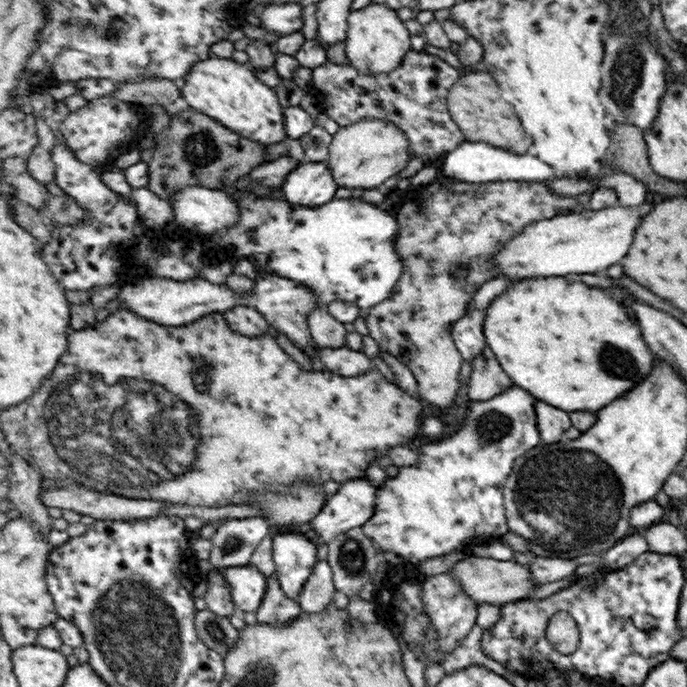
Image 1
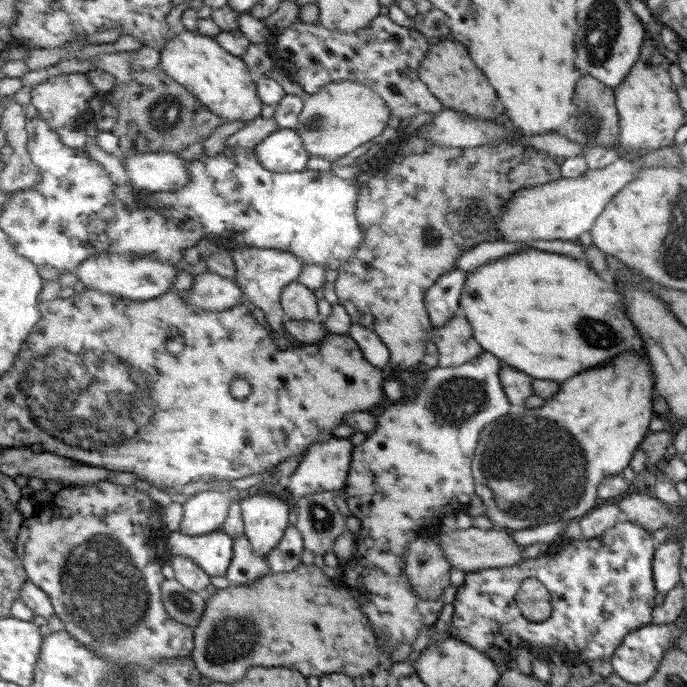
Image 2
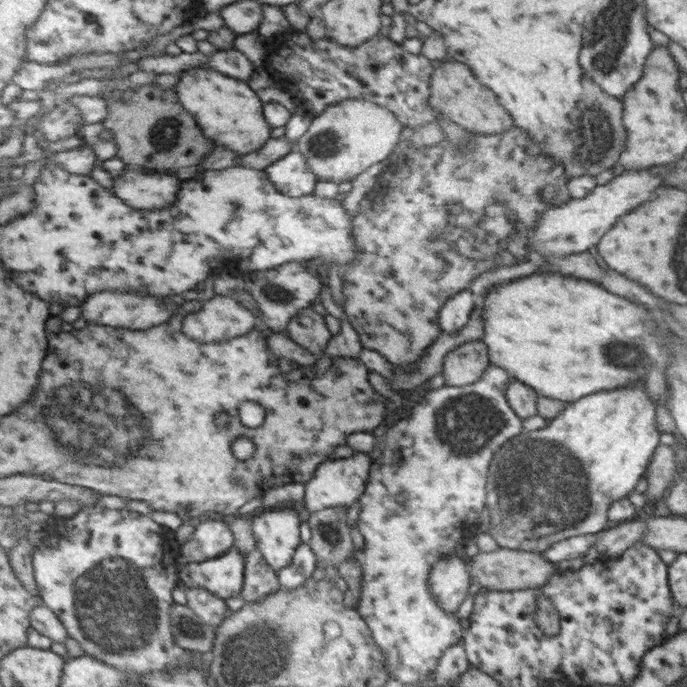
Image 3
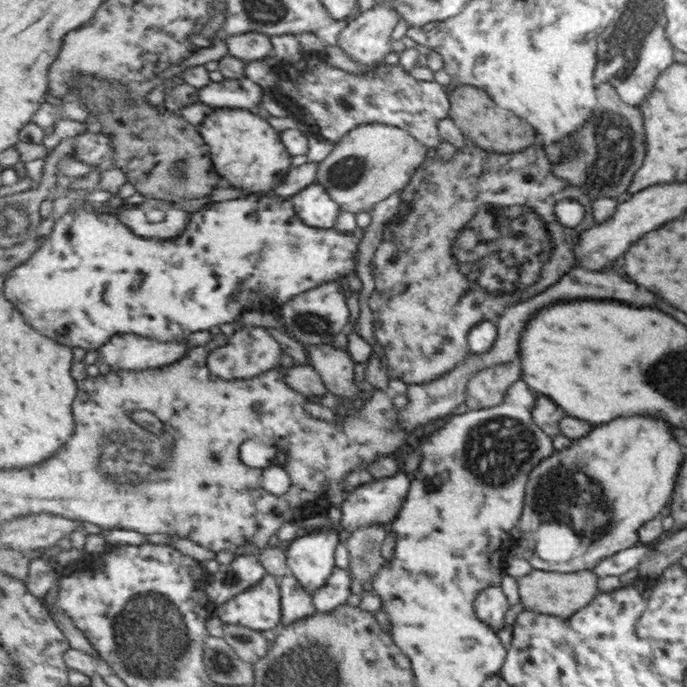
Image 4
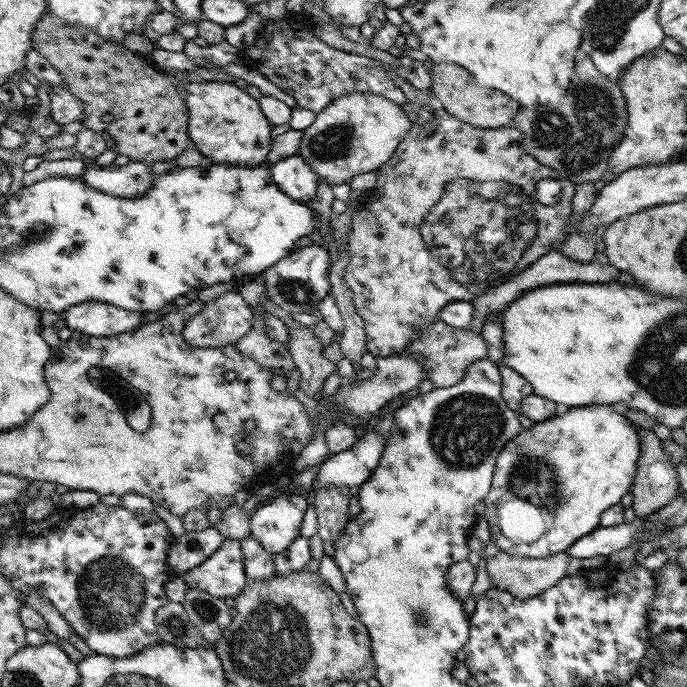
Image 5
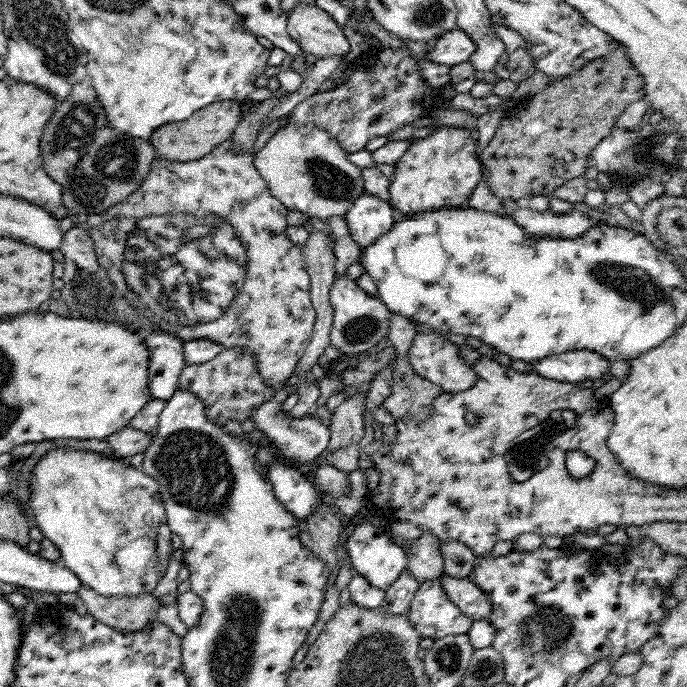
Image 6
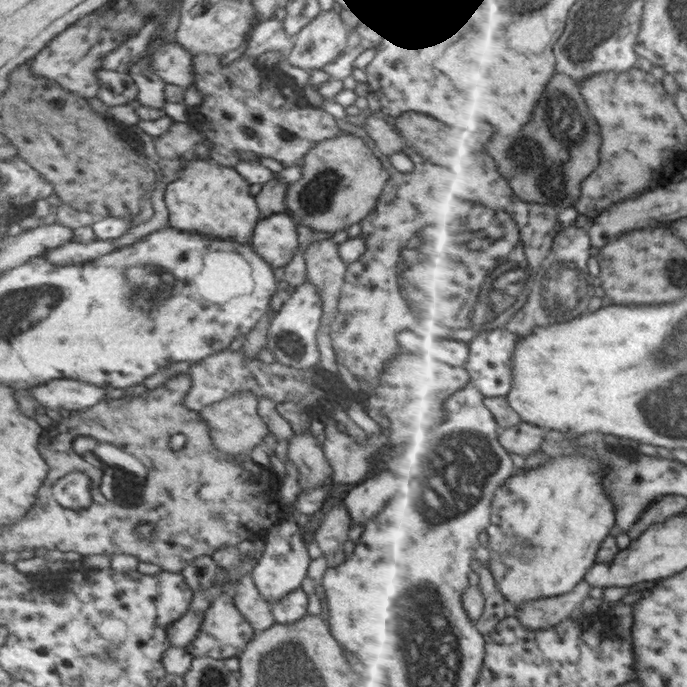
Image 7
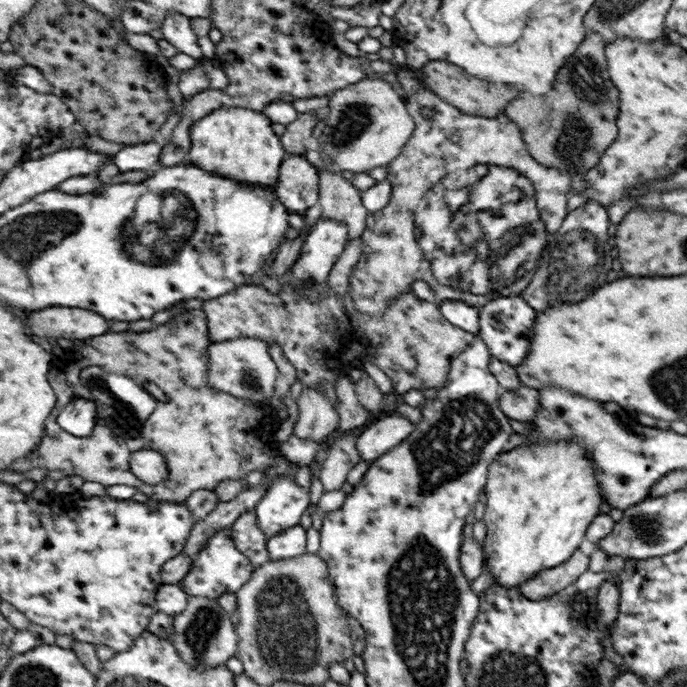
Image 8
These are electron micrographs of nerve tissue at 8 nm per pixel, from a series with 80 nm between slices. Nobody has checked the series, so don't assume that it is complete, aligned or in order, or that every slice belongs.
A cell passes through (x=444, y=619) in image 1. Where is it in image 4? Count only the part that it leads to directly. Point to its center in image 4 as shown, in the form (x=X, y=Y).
(x=493, y=606)

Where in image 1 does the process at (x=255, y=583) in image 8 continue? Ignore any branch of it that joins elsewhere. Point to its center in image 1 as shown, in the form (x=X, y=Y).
(x=349, y=663)

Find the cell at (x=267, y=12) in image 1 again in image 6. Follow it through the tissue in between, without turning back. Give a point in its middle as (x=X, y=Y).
(x=453, y=47)

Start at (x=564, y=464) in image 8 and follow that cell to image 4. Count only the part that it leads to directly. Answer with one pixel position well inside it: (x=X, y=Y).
(x=606, y=486)

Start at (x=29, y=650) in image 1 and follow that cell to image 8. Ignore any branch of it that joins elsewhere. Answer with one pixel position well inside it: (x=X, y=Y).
(x=50, y=682)

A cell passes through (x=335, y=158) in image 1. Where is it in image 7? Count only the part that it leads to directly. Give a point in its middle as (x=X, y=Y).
(x=342, y=179)

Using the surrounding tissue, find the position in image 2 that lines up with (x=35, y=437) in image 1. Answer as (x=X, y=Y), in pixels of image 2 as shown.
(x=5, y=406)

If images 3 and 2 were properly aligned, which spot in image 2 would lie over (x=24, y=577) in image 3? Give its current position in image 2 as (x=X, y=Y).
(x=10, y=548)

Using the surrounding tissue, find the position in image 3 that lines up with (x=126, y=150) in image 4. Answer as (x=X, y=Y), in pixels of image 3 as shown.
(x=107, y=113)

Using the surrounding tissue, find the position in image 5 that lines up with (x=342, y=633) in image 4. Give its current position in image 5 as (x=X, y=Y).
(x=304, y=604)

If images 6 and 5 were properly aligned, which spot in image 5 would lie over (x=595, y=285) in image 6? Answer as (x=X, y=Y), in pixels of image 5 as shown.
(x=68, y=239)

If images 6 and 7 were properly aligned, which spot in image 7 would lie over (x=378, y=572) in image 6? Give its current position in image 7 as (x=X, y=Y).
(x=279, y=590)

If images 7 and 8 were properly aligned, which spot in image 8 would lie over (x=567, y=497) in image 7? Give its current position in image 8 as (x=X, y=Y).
(x=568, y=467)

